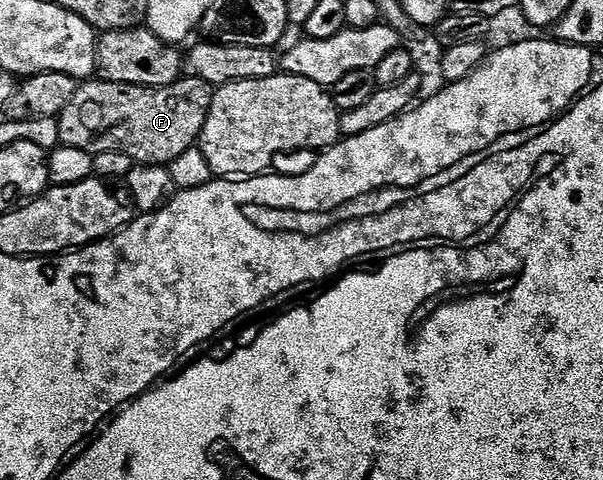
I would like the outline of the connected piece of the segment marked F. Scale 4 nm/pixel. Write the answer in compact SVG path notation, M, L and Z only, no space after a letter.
M182 77L166 87L132 87L122 83L93 82L82 82L71 97L67 109L63 109L63 113L57 116L60 146L83 149L92 156L104 151L118 151L131 157L134 164L167 165L175 161L179 153L187 153L187 149L194 147L201 138L201 130L209 116L215 94L214 88L207 81L192 77Z

